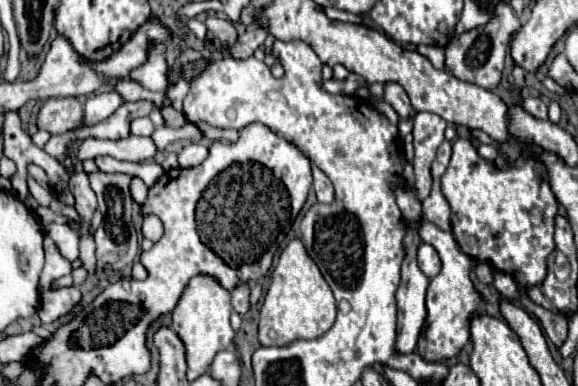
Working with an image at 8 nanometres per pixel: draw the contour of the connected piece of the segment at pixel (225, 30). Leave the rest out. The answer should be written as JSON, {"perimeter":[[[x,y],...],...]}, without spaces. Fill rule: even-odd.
{"perimeter":[[[207,18],[207,20],[205,20],[205,26],[217,34],[217,38],[221,40],[223,46],[233,46],[233,44],[235,44],[235,40],[237,40],[237,30],[235,30],[233,24],[227,24],[227,20]]]}

